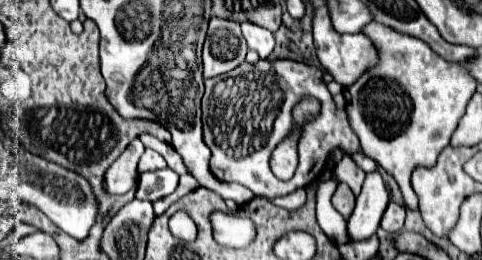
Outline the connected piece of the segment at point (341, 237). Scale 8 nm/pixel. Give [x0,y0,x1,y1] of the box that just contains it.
[316,180,349,244]

